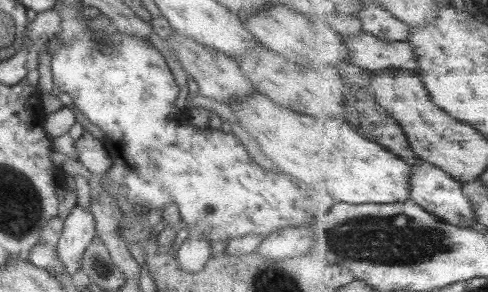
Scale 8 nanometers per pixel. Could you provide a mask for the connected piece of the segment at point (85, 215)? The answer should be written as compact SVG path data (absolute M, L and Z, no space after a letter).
M76 205L64 220L64 229L56 246L57 256L70 275L80 268L83 253L95 238L96 222L92 212Z

